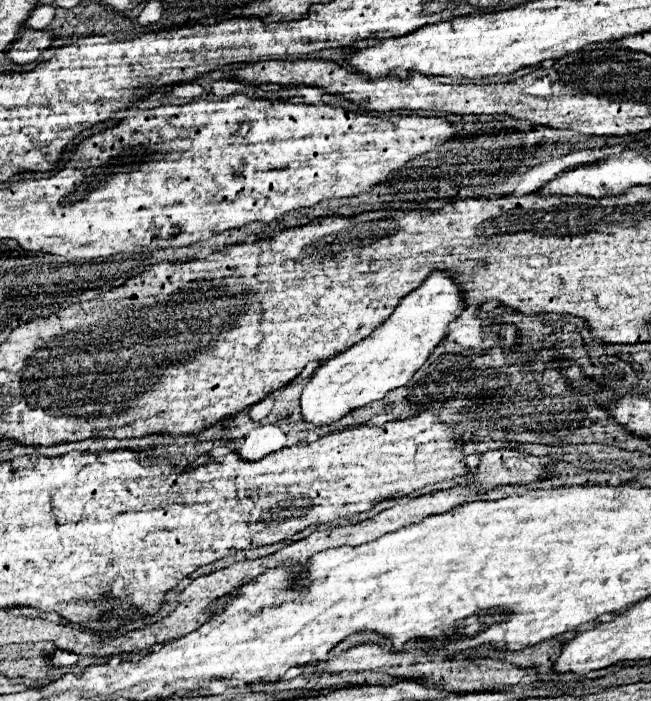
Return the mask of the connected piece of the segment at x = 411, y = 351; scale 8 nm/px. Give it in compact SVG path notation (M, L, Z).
M432 272L368 338L320 364L300 396L302 418L314 426L328 426L356 408L382 400L390 390L406 386L428 360L430 352L444 340L448 324L456 320L462 310L464 300L456 282L448 278L448 272Z

